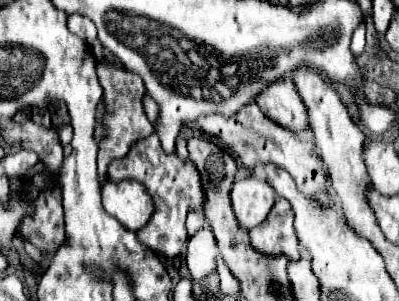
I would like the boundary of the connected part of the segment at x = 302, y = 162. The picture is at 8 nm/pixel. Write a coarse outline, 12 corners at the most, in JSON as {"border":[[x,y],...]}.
{"border":[[256,103],[188,123],[222,137],[246,168],[270,159],[326,205],[332,181],[312,141]]}

